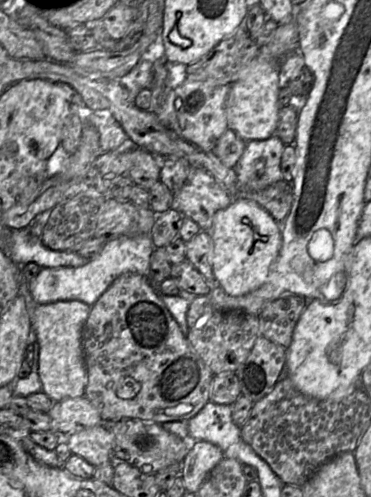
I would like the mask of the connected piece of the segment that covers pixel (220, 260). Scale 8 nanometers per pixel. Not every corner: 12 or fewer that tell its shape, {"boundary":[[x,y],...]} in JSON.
{"boundary":[[233,198],[208,231],[216,282],[230,296],[262,286],[281,226]]}

